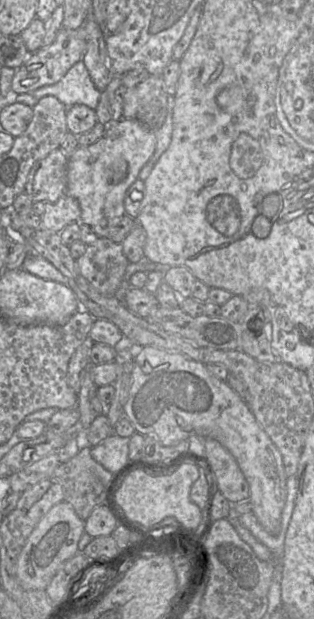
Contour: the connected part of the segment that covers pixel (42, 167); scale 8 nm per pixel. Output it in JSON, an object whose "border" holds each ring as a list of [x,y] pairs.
{"border":[[[58,148],[33,165],[25,184],[25,193],[33,203],[55,203],[66,194],[68,161]]]}

